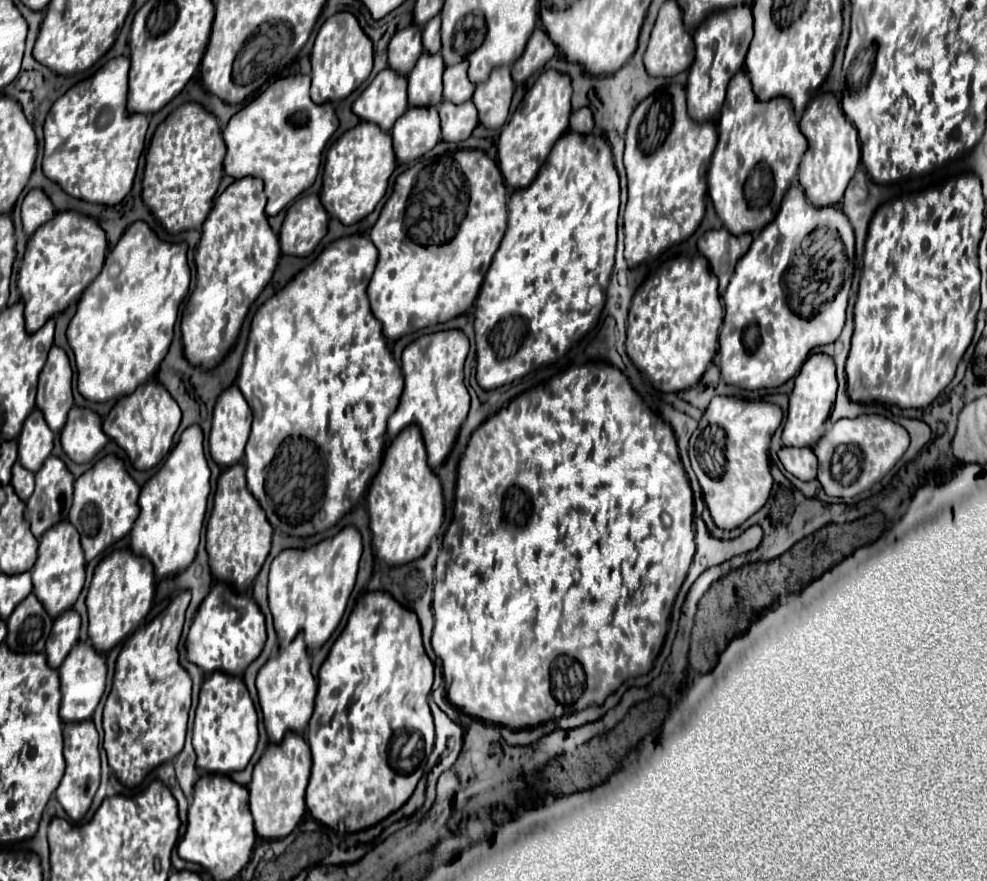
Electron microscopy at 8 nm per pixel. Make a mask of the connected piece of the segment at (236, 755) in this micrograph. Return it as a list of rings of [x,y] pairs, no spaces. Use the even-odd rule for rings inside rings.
[[[212,673],[204,679],[192,729],[192,745],[198,755],[196,765],[208,773],[228,775],[246,769],[258,745],[258,715],[240,677]]]

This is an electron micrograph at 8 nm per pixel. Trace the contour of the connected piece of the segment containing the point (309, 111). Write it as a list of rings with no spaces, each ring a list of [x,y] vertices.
[[[308,75],[278,79],[226,125],[224,141],[228,153],[224,159],[224,171],[234,179],[262,179],[268,197],[266,215],[278,215],[302,191],[312,187],[322,163],[322,151],[336,129],[338,117],[334,107],[330,103],[316,105],[310,99]]]

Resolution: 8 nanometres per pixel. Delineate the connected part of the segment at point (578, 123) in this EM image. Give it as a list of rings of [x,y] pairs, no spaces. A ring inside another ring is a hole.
[[[588,107],[572,113],[572,117],[570,117],[570,131],[572,133],[588,135],[588,133],[592,133],[592,129],[594,129],[594,121],[592,121],[592,113]]]

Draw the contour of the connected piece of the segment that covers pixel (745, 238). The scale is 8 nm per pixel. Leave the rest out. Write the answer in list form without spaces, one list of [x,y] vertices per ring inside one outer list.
[[[724,227],[718,231],[716,229],[706,231],[698,239],[698,253],[708,259],[712,273],[718,277],[720,295],[726,291],[726,287],[730,283],[734,265],[750,249],[752,241],[752,234],[734,236],[732,233],[728,233],[728,229],[724,229]]]

